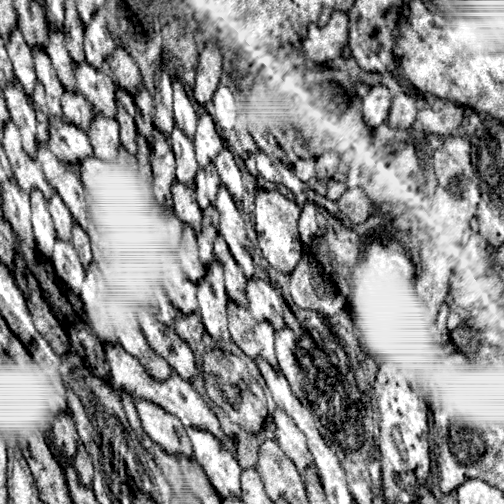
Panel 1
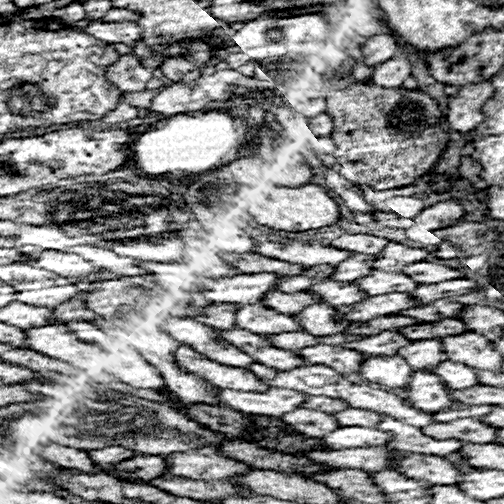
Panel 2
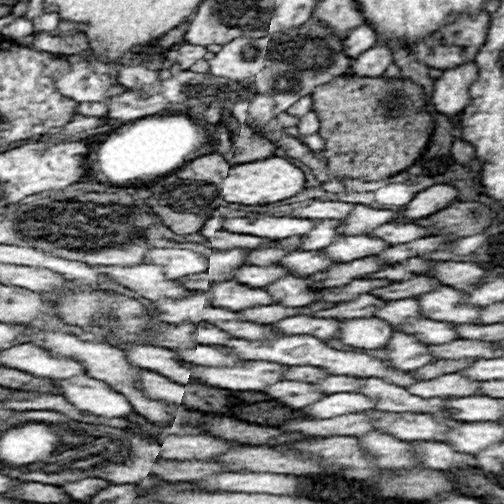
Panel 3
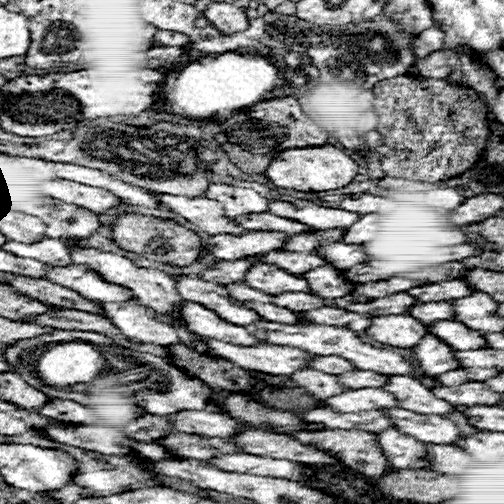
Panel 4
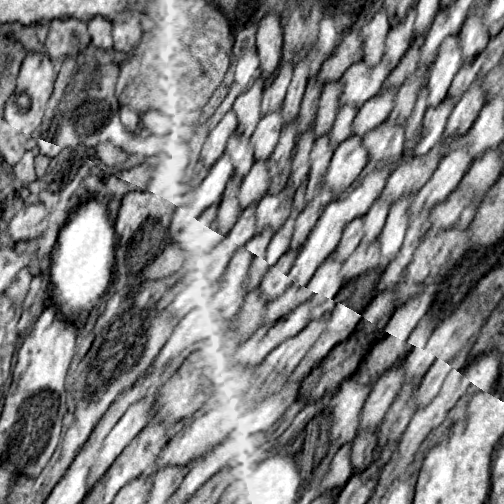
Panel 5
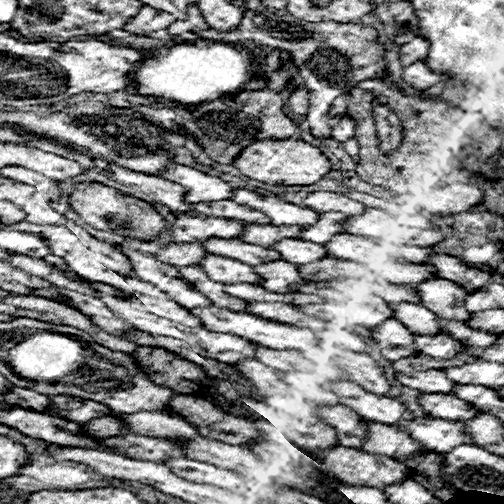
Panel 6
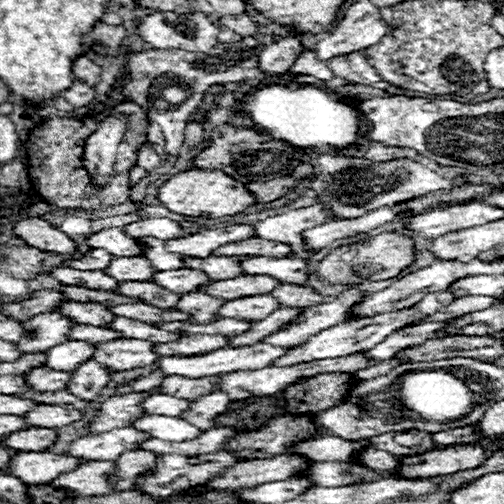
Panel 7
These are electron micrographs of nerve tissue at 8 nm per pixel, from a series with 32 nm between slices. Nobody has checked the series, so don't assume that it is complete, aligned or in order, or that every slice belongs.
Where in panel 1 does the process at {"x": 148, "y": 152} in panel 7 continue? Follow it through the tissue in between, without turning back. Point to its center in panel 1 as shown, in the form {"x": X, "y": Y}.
{"x": 325, "y": 165}

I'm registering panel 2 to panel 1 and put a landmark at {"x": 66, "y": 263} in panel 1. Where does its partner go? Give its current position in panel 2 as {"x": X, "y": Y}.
{"x": 316, "y": 423}

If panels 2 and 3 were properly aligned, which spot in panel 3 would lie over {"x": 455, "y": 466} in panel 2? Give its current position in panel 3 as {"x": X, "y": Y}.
{"x": 447, "y": 422}

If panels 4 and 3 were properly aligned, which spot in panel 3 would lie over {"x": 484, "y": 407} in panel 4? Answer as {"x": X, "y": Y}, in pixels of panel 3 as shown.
{"x": 457, "y": 398}

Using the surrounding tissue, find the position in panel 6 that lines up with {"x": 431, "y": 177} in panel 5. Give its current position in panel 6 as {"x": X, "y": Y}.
{"x": 381, "y": 397}

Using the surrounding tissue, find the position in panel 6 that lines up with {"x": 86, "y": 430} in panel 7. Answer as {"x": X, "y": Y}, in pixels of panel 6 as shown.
{"x": 386, "y": 389}

